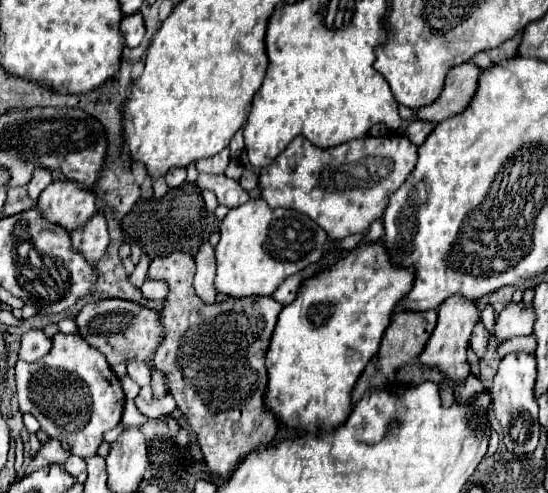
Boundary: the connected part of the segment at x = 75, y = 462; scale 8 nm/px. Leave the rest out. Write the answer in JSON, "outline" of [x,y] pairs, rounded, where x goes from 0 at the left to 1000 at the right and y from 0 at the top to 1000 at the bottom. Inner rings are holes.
{"outline":[[[130,921],[126,933],[115,941],[115,949],[130,961],[130,966],[144,966],[151,953],[155,953],[155,933],[148,925],[137,925]]]}

